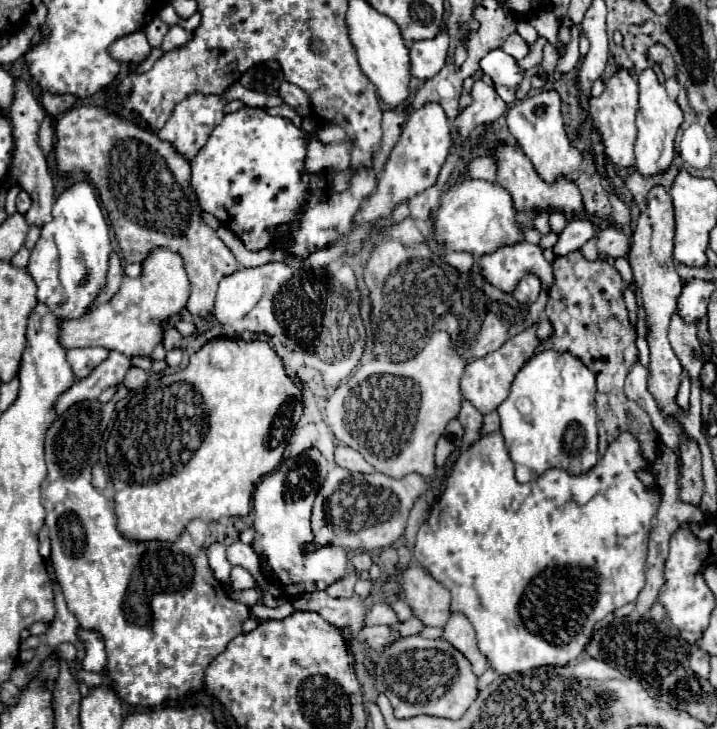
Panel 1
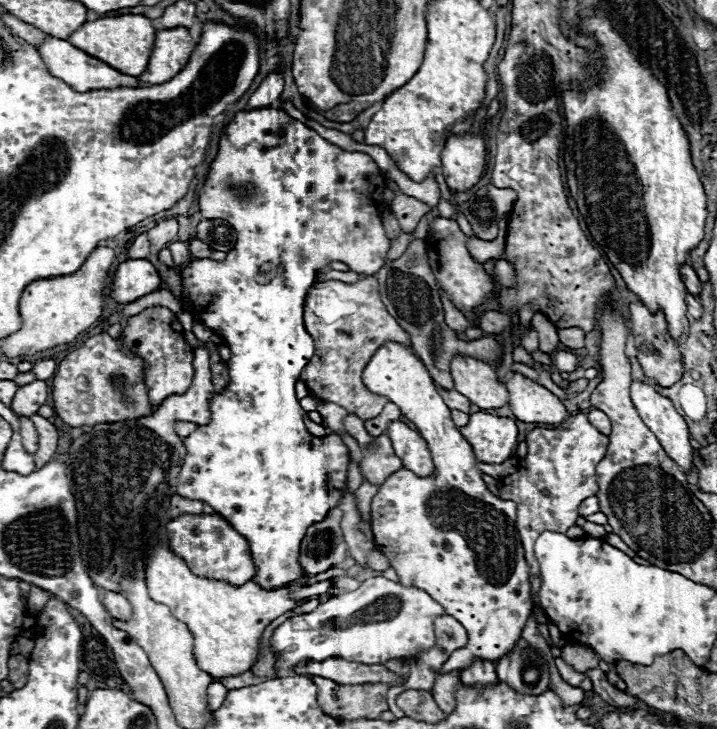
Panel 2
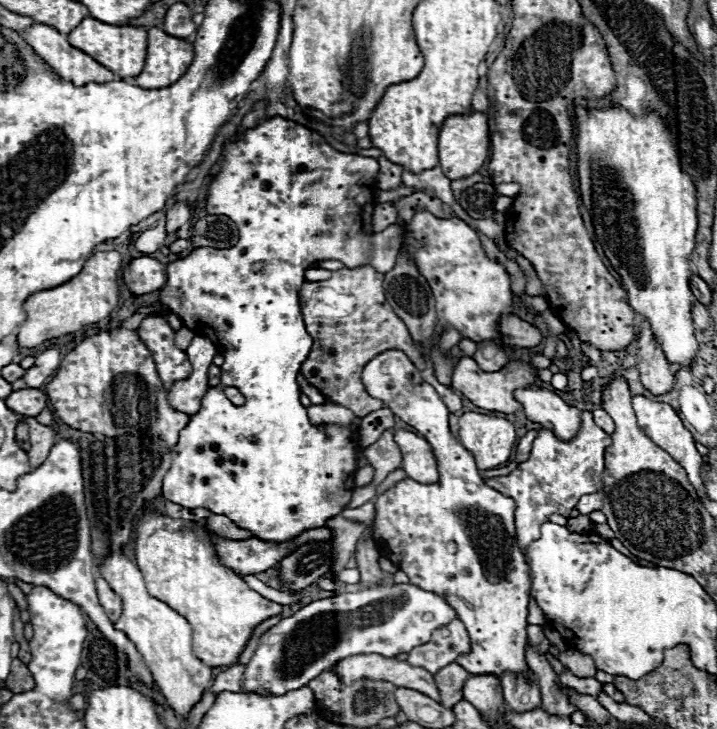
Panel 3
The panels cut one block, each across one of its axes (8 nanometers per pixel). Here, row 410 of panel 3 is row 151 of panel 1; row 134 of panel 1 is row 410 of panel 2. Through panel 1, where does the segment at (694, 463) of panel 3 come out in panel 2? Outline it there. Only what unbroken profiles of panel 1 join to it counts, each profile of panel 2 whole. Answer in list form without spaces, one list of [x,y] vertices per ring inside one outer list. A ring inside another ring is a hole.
[[[632,382],[630,390],[632,390],[632,402],[634,402],[634,406],[636,406],[642,422],[650,428],[650,432],[654,432],[654,436],[658,438],[658,442],[662,444],[662,448],[666,450],[666,454],[668,454],[678,466],[682,466],[684,472],[690,472],[690,470],[692,470],[692,458],[694,458],[692,454],[694,454],[694,448],[690,446],[688,424],[686,424],[684,418],[676,412],[674,404],[672,404],[668,398],[656,394],[650,386],[646,386],[646,384],[642,384],[642,382]]]

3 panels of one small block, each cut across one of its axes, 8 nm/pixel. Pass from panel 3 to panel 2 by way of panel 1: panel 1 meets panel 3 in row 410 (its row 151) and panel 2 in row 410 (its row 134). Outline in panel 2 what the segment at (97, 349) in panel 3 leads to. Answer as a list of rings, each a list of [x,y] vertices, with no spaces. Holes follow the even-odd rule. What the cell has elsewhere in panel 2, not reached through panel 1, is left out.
[[[96,334],[70,352],[52,380],[56,414],[70,426],[96,426],[104,422],[138,420],[156,412],[144,384],[144,360],[130,352],[120,338]]]

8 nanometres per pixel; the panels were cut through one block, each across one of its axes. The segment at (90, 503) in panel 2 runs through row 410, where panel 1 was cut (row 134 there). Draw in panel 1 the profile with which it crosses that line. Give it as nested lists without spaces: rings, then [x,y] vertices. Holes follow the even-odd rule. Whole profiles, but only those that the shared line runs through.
[[[192,94],[190,98],[182,100],[178,104],[178,108],[174,110],[172,118],[160,128],[156,130],[156,136],[160,140],[168,140],[174,144],[174,148],[184,154],[188,160],[192,160],[198,150],[204,146],[204,142],[208,140],[210,132],[222,122],[224,118],[224,96],[218,96],[218,94]]]

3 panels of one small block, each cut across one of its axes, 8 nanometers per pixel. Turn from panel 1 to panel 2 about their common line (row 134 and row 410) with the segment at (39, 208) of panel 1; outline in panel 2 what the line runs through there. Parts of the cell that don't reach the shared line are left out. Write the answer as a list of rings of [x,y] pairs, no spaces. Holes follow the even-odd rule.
[[[34,380],[34,382],[18,388],[18,392],[14,394],[14,400],[12,400],[10,408],[18,416],[32,416],[46,402],[46,398],[48,398],[48,386],[46,386],[46,382]]]

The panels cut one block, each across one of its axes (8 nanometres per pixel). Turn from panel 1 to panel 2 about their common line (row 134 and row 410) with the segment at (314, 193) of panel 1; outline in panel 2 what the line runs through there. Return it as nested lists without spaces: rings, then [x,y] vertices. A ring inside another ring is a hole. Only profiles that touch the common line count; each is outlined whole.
[[[258,108],[238,112],[222,130],[218,156],[210,164],[198,196],[202,218],[224,218],[238,232],[238,242],[224,260],[196,258],[180,270],[194,318],[222,334],[230,348],[230,384],[210,400],[210,422],[184,438],[186,458],[176,476],[176,494],[206,502],[248,540],[256,560],[254,580],[264,590],[282,588],[302,576],[298,548],[306,528],[324,520],[346,494],[342,488],[348,478],[348,448],[338,434],[312,436],[306,430],[306,412],[294,392],[302,368],[314,354],[314,340],[304,328],[302,310],[316,274],[330,262],[340,260],[366,276],[376,274],[386,264],[390,240],[380,220],[384,188],[386,176],[368,154],[346,152],[330,144],[282,110]]]

